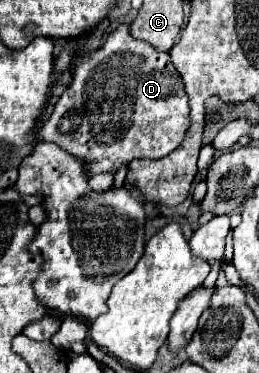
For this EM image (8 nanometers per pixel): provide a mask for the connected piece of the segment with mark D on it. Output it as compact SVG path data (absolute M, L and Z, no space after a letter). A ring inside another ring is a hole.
M120 25L108 35L102 47L92 51L84 47L76 53L72 63L72 83L54 105L50 119L44 123L40 141L56 143L68 153L84 157L90 177L116 173L120 165L130 163L132 159L160 159L174 151L188 131L188 95L182 85L180 73L172 67L168 53L160 53L154 47L132 39L128 25Z

